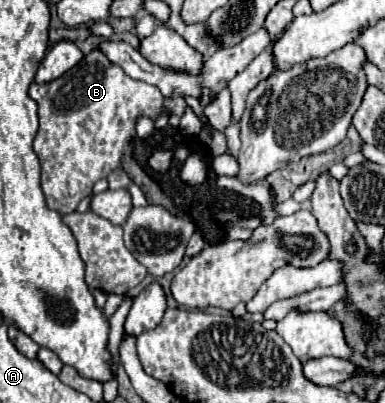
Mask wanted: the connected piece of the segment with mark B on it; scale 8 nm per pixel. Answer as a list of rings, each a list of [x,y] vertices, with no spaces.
[[[102,51],[86,55],[68,75],[44,85],[32,83],[30,97],[38,103],[40,117],[34,153],[42,167],[42,191],[48,207],[60,215],[72,213],[92,193],[96,181],[120,167],[124,145],[134,137],[136,117],[144,113],[154,119],[162,109],[158,87],[128,77]]]

